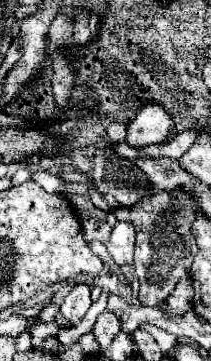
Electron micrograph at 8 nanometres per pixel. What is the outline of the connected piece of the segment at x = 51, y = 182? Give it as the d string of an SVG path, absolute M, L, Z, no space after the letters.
M37 171L37 173L33 173L33 181L37 181L47 193L55 193L57 187L63 185L63 181L61 181L59 177L55 177L55 175L47 173L47 171Z

